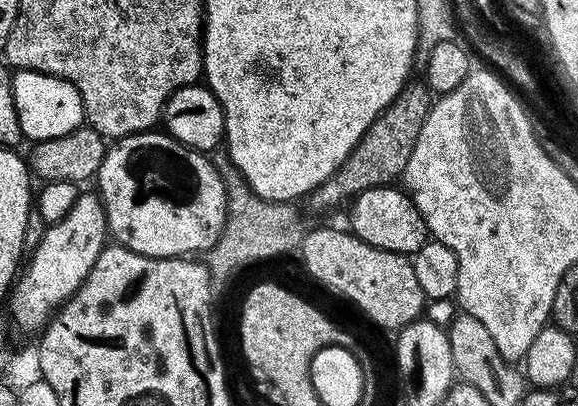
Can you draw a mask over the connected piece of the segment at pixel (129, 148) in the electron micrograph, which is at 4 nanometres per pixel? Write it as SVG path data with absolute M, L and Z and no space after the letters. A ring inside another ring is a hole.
M159 129L149 131L138 131L136 135L127 135L125 138L112 142L107 148L107 155L101 161L101 169L97 176L97 194L103 203L105 217L107 218L107 230L110 238L120 247L127 247L131 251L136 251L142 255L147 255L151 259L174 259L176 257L191 257L194 251L210 252L217 243L227 219L227 195L226 185L222 177L218 175L217 169L210 163L208 156L202 151L194 151L191 147L186 147L183 143L178 143L174 137L164 133Z

